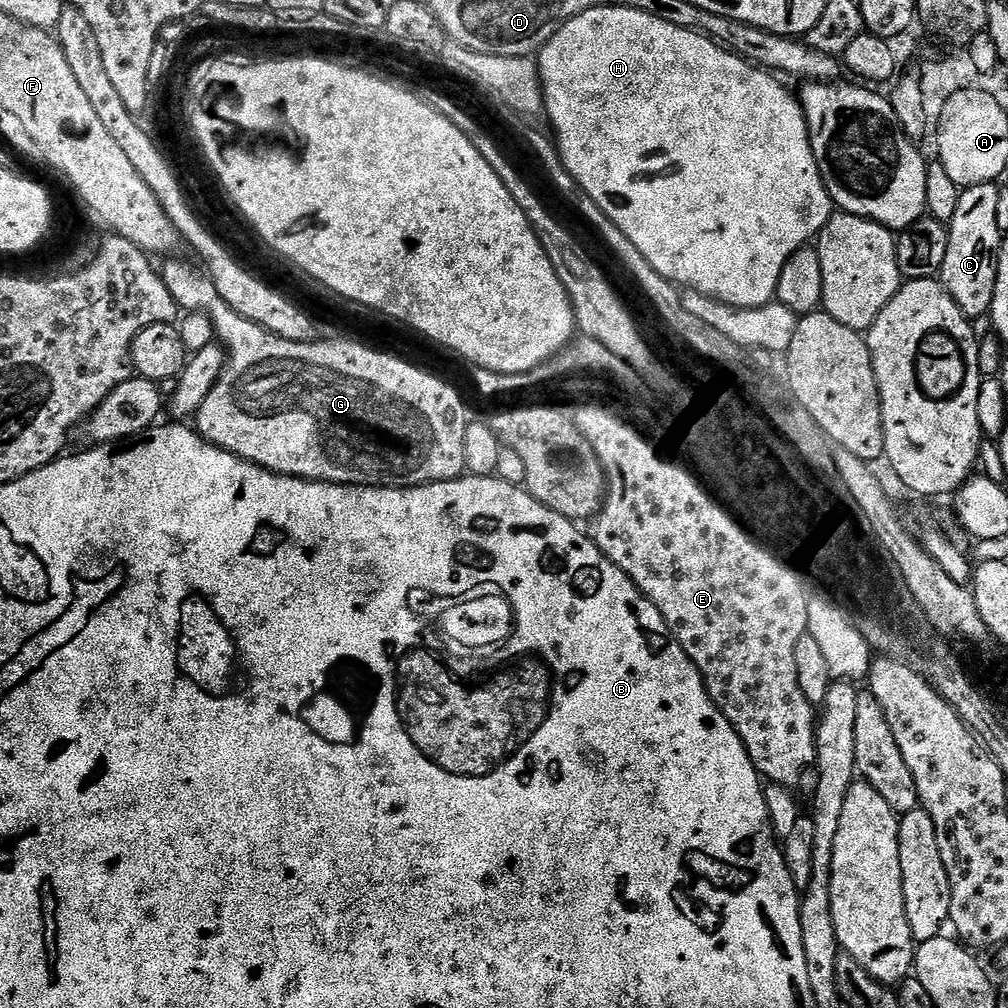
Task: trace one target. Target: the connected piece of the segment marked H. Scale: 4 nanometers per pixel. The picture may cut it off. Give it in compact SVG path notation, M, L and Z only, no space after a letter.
M595 8L594 10L586 10L586 14L578 14L574 18L570 18L570 22L566 22L558 30L558 34L554 34L554 38L550 38L550 42L546 42L546 46L541 48L538 53L538 71L540 73L540 90L544 93L543 115L548 115L548 120L552 123L551 135L554 137L555 146L560 152L560 158L565 164L566 170L576 179L577 186L581 193L588 195L618 226L622 233L638 246L638 250L642 252L646 261L661 275L662 278L671 281L676 286L683 286L685 289L701 292L715 300L721 300L724 304L730 304L734 308L762 308L765 307L775 297L776 287L778 286L778 278L782 274L782 266L786 266L786 262L790 258L790 254L794 254L794 250L805 247L813 238L819 237L820 232L826 226L826 222L830 219L834 211L834 205L830 194L826 190L826 186L822 182L822 174L818 170L818 162L814 162L814 150L810 146L810 138L808 137L808 123L804 117L804 112L800 108L800 101L795 95L792 96L779 84L777 77L773 73L755 65L749 64L743 60L741 56L736 56L729 52L722 44L716 43L710 37L704 36L700 32L694 30L686 30L682 26L674 26L671 22L662 22L660 16L654 14L646 14L642 10L630 10L629 8Z

